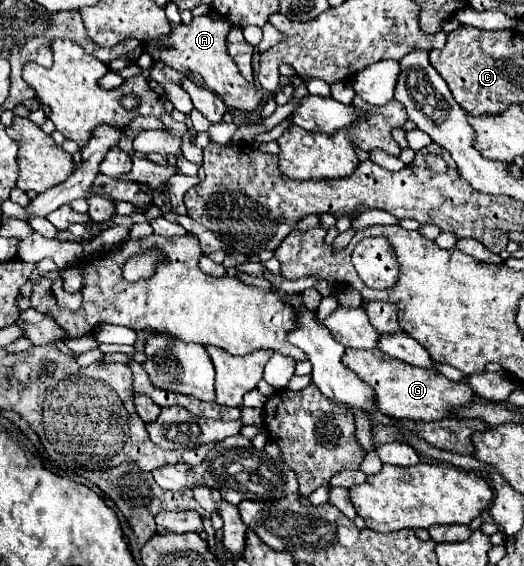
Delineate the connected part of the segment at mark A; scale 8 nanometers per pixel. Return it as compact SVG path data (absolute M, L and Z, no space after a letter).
M197 16L191 20L191 24L173 24L171 22L171 32L163 38L155 38L155 42L145 44L145 48L153 58L163 60L167 66L175 68L177 72L187 72L187 70L199 72L203 76L205 86L209 90L213 90L229 108L251 112L261 104L263 94L257 90L255 84L247 82L241 76L241 72L237 70L237 64L227 54L225 36L227 36L229 28L231 28L231 24L227 20L223 20L223 18L213 20L209 16L201 16L201 18Z

